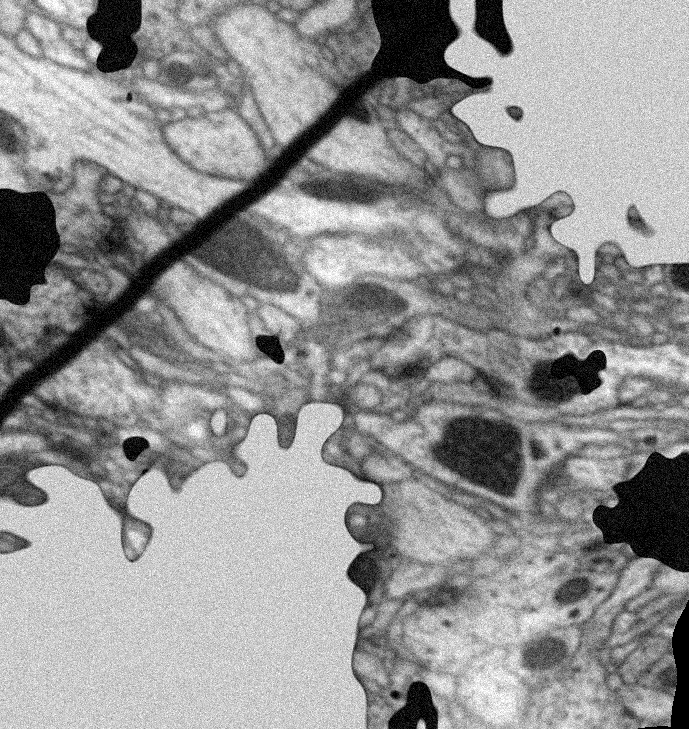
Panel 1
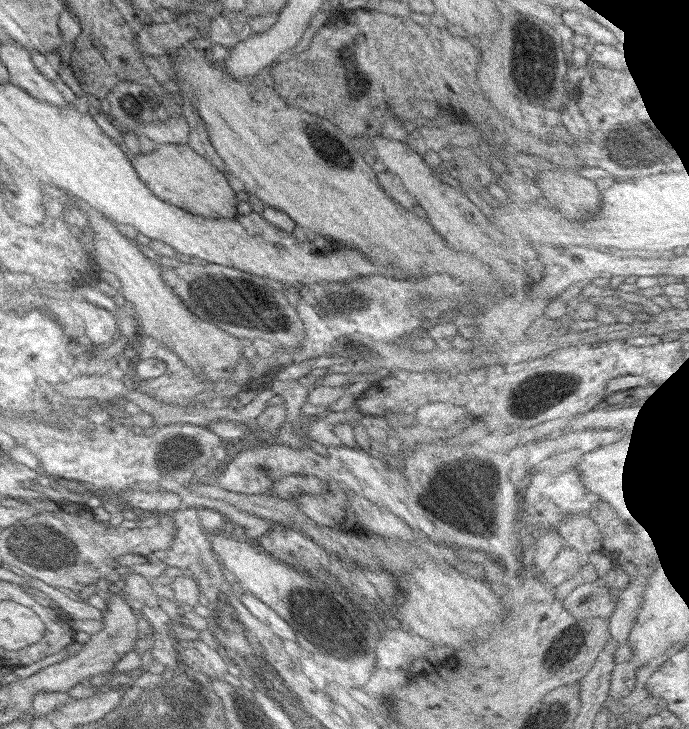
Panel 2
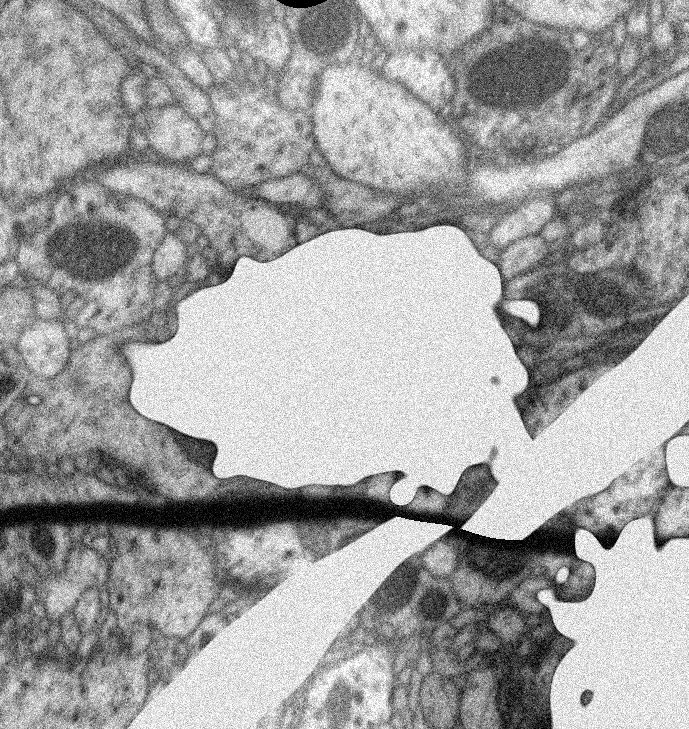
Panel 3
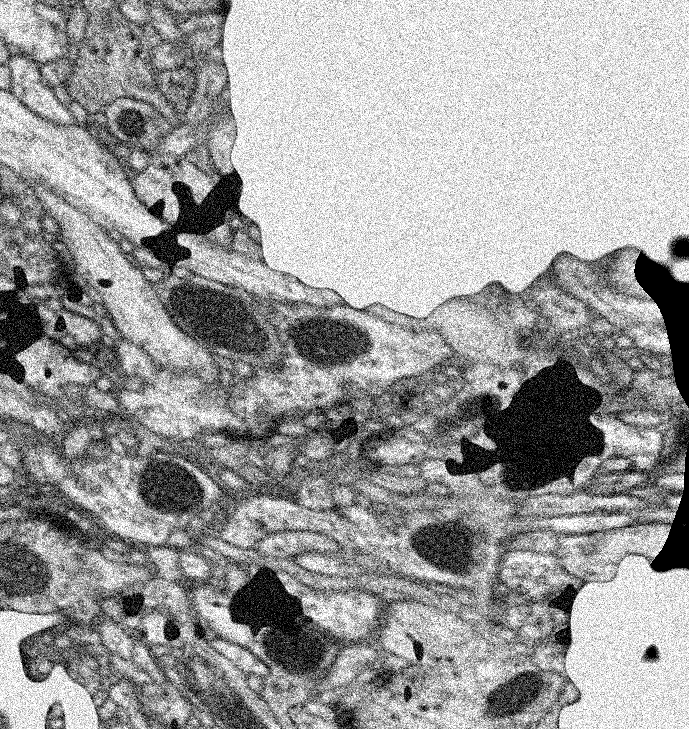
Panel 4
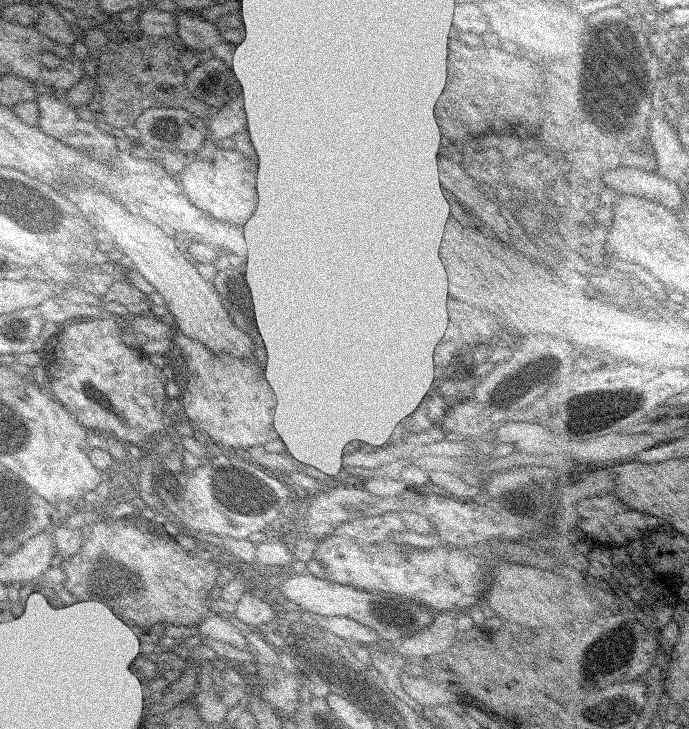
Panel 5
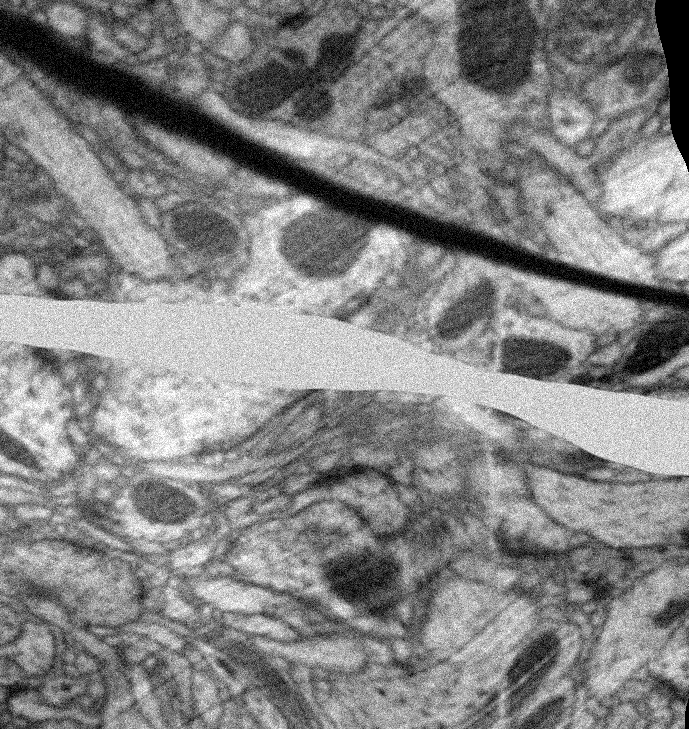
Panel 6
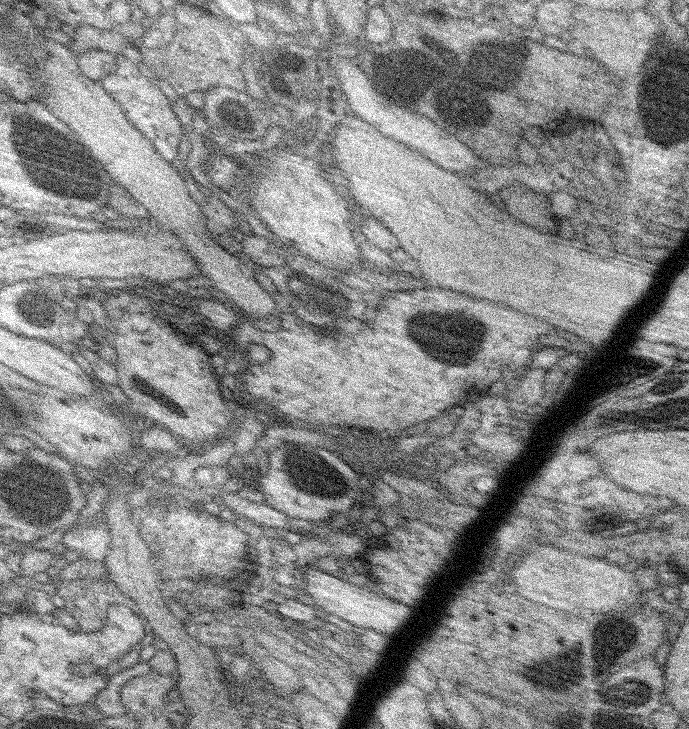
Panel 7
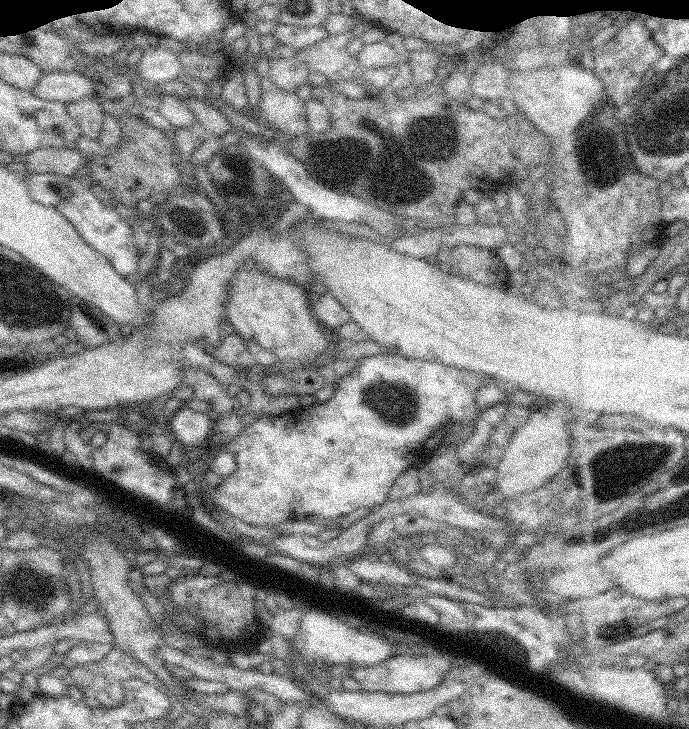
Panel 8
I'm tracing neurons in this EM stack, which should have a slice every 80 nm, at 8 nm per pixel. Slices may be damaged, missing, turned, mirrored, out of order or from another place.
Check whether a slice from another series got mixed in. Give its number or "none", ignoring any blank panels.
3

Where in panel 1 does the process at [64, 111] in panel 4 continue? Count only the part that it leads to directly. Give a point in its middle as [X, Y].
[47, 32]

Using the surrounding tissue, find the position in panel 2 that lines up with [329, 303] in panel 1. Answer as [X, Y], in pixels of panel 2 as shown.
[315, 348]

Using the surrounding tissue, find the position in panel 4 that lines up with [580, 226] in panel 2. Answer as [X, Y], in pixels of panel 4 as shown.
[576, 274]

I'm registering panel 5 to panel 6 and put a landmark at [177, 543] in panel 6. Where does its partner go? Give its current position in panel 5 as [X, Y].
[257, 538]

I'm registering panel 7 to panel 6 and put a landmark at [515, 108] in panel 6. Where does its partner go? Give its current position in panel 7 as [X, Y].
[684, 154]

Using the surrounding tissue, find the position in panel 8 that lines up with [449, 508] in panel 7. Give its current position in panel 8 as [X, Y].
[401, 580]

